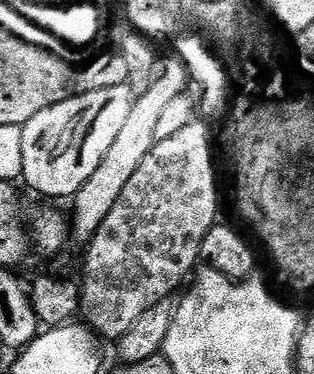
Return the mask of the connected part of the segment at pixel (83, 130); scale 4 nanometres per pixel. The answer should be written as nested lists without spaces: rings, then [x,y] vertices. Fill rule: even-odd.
[[[129,85],[119,87],[104,87],[94,91],[84,91],[81,95],[73,95],[67,101],[59,101],[59,105],[51,105],[51,109],[43,109],[43,113],[35,113],[31,121],[23,127],[23,182],[33,191],[41,195],[50,195],[53,199],[65,199],[77,194],[77,190],[99,169],[99,161],[111,149],[115,137],[127,125],[127,117],[135,110],[139,103],[139,95],[129,88]]]

